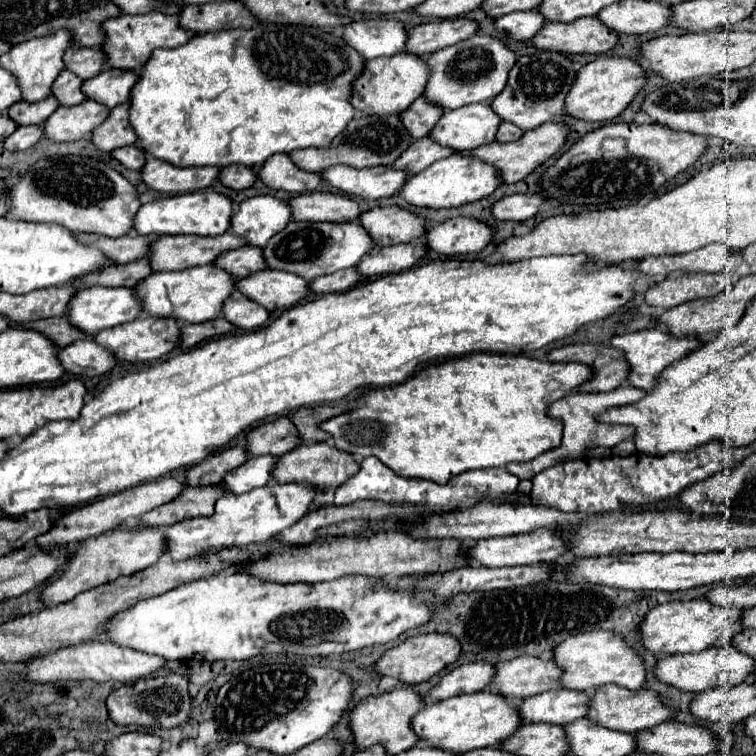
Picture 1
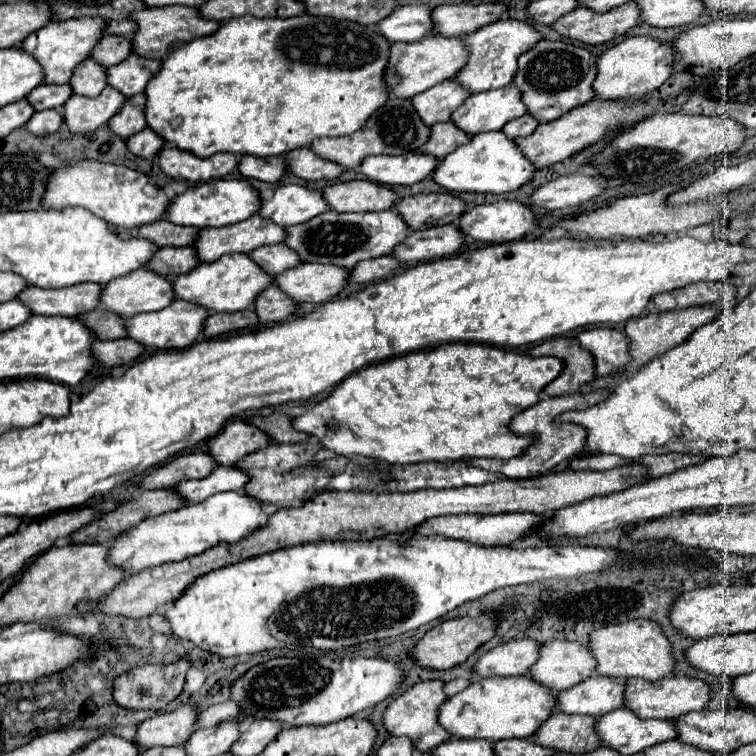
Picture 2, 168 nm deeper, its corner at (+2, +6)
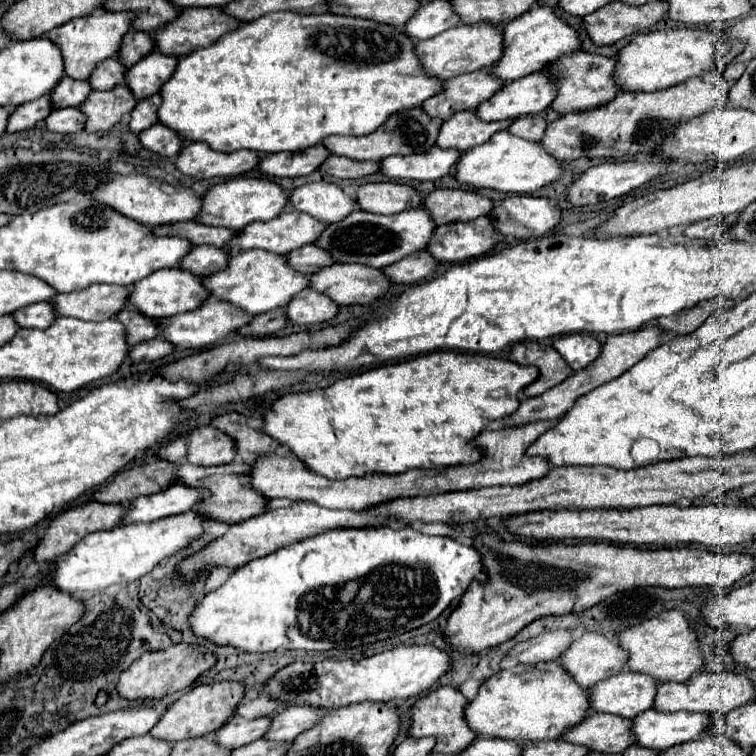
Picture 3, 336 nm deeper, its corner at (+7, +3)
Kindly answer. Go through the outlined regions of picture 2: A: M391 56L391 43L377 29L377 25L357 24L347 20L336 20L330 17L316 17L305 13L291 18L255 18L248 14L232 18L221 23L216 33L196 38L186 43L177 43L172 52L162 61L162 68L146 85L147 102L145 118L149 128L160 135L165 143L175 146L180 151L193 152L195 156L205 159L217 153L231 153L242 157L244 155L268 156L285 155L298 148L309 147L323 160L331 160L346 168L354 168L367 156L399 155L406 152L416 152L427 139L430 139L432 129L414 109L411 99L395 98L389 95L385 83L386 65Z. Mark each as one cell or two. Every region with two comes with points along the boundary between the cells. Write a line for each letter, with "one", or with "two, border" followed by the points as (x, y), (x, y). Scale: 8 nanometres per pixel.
A: two, border (390, 96), (361, 128), (349, 134), (333, 137), (320, 136), (310, 143), (310, 147)

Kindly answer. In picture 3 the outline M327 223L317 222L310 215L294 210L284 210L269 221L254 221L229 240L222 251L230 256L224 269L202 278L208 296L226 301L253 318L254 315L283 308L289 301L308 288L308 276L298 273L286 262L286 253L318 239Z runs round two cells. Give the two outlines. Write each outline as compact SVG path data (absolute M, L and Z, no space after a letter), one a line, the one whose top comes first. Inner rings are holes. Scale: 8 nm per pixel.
M286 209L280 215L269 219L269 221L254 221L254 223L242 227L229 240L229 243L222 247L222 251L228 256L235 256L240 251L258 249L286 256L286 253L294 251L298 247L312 244L327 225L327 223L317 222L316 219L310 218L310 215Z
M251 249L230 256L224 269L202 278L202 285L208 296L226 301L253 318L254 315L285 307L297 293L308 288L308 276L289 267L286 256Z

